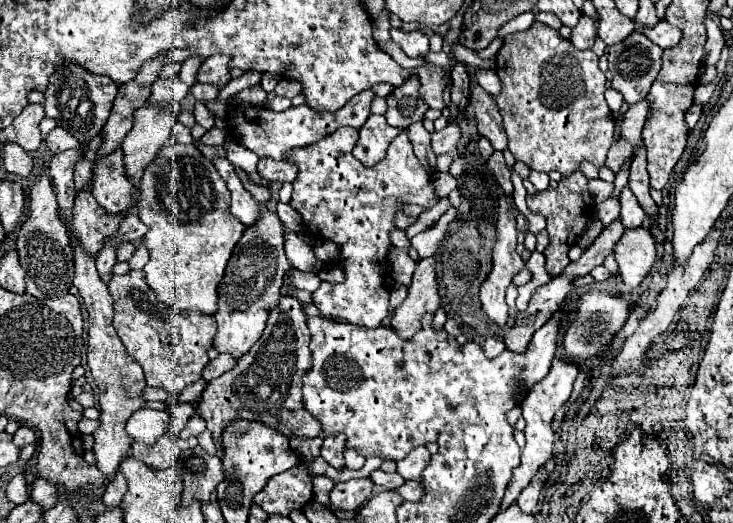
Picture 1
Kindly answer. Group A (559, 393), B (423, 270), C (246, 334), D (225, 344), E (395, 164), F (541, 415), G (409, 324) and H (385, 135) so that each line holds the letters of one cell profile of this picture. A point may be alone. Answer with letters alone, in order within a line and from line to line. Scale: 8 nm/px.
A F
B G
C D
E
H

